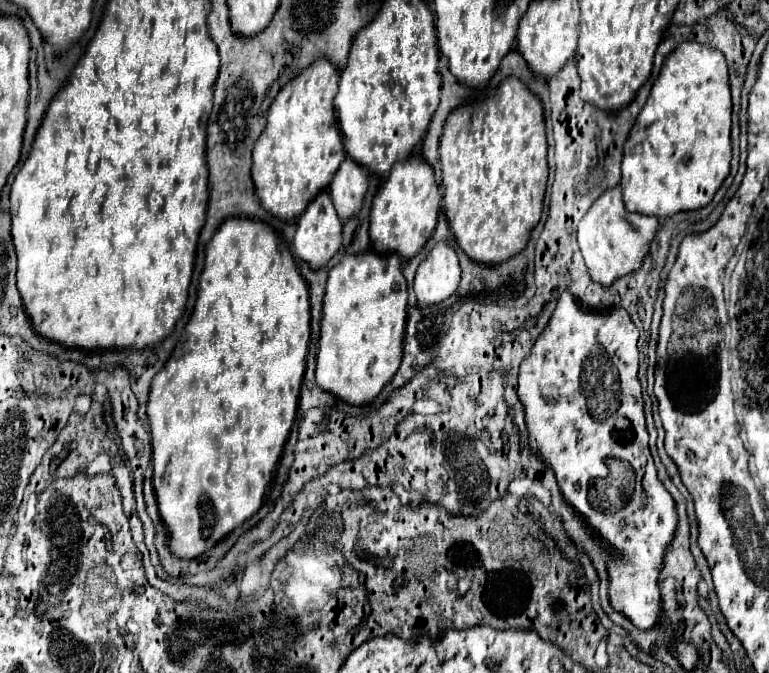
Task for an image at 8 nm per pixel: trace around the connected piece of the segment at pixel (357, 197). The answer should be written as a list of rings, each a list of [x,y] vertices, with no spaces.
[[[348,156],[344,158],[330,184],[330,196],[340,218],[346,220],[360,210],[368,190],[368,176],[368,168],[360,168],[360,164],[348,160]]]

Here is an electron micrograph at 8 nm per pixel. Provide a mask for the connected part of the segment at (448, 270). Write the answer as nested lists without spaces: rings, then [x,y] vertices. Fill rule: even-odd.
[[[438,242],[418,266],[414,292],[418,306],[430,306],[452,296],[460,282],[460,264],[454,248],[448,242]]]

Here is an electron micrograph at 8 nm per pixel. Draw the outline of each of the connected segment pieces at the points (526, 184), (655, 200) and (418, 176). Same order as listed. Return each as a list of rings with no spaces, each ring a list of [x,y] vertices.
[[[516,76],[502,80],[494,96],[482,102],[460,104],[450,112],[440,138],[444,188],[442,208],[458,246],[472,260],[482,264],[500,264],[526,246],[528,234],[538,224],[542,214],[542,200],[548,180],[546,148],[542,100]]]
[[[680,44],[662,64],[660,76],[652,86],[648,102],[640,112],[628,140],[624,142],[622,158],[622,192],[628,212],[666,218],[680,210],[698,210],[712,202],[716,190],[730,172],[730,120],[732,100],[728,86],[728,66],[720,52],[698,44]]]
[[[412,154],[408,160],[392,166],[390,176],[376,192],[370,208],[370,242],[376,252],[398,252],[410,260],[430,238],[440,210],[440,190],[432,172],[432,166],[420,154]]]

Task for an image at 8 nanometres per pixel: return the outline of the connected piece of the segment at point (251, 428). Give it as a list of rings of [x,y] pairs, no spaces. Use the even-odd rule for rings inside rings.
[[[232,216],[220,224],[216,234],[206,246],[206,260],[204,270],[198,280],[198,298],[194,304],[194,312],[190,322],[184,326],[180,342],[176,344],[168,364],[154,376],[150,386],[150,400],[148,400],[148,420],[150,420],[150,436],[152,436],[152,466],[154,466],[154,492],[158,500],[158,510],[162,516],[164,526],[170,532],[170,550],[178,558],[196,558],[210,550],[218,540],[230,534],[236,526],[246,522],[250,516],[258,512],[262,506],[262,498],[266,494],[268,484],[274,478],[276,464],[280,460],[284,442],[292,428],[298,410],[300,398],[300,384],[306,370],[306,352],[310,342],[310,302],[308,302],[308,284],[300,276],[300,270],[294,262],[292,252],[288,250],[286,242],[276,234],[274,228],[268,224],[242,216]]]

